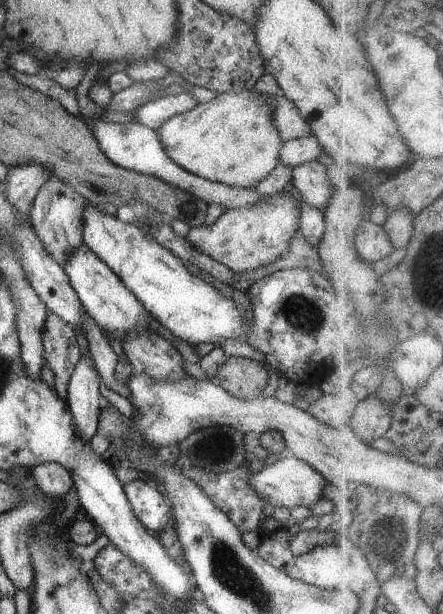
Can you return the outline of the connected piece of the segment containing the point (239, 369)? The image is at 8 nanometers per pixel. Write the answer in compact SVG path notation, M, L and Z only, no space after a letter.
M228 357L217 371L219 384L244 400L259 397L270 375L261 362L245 357Z

